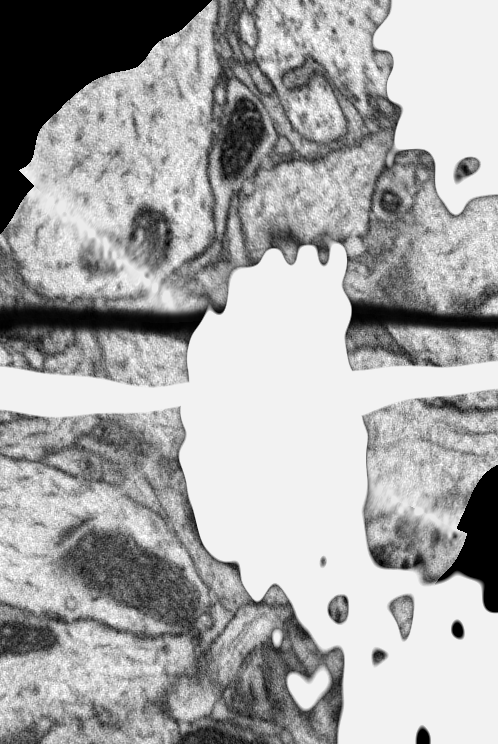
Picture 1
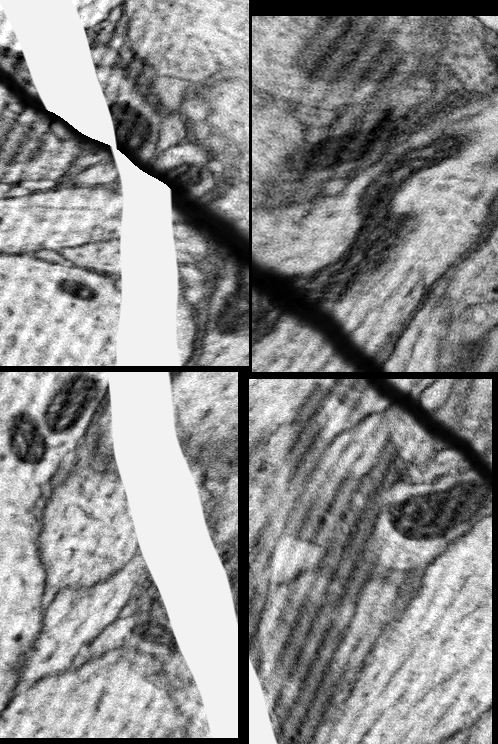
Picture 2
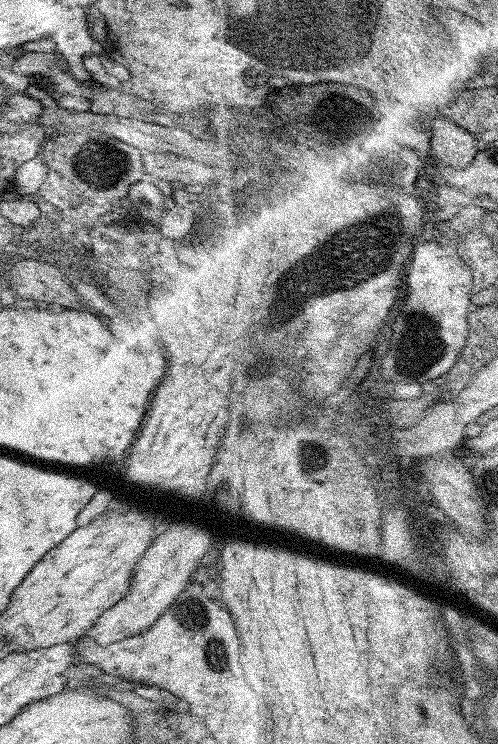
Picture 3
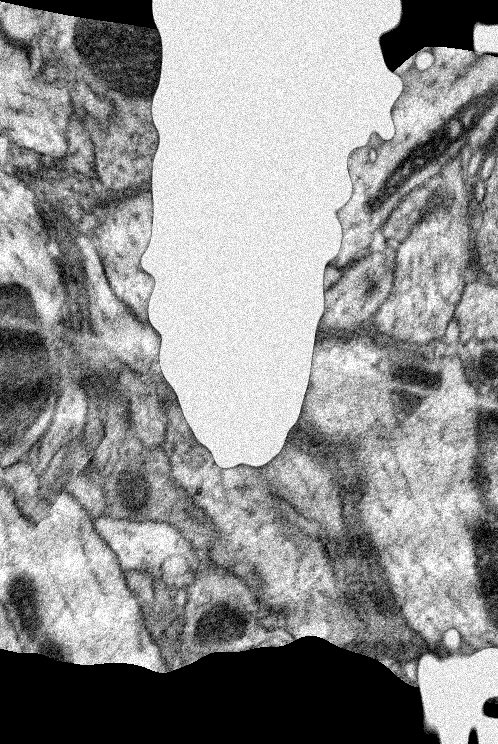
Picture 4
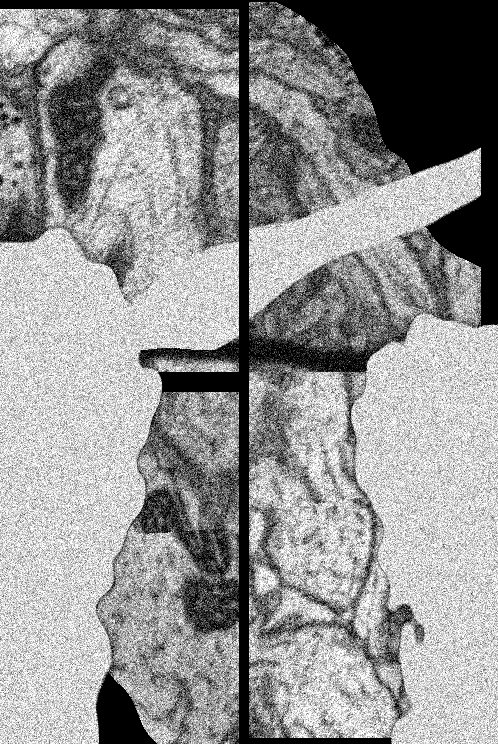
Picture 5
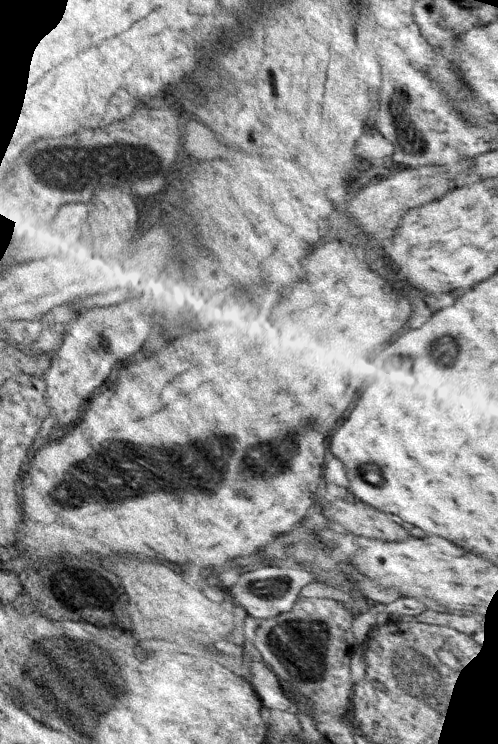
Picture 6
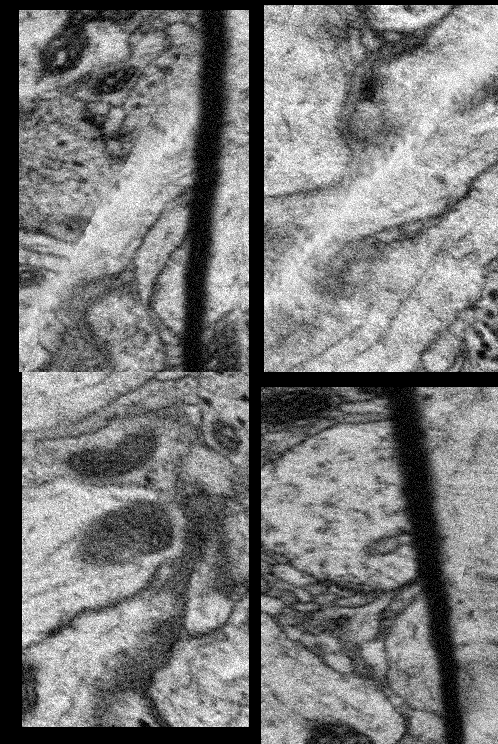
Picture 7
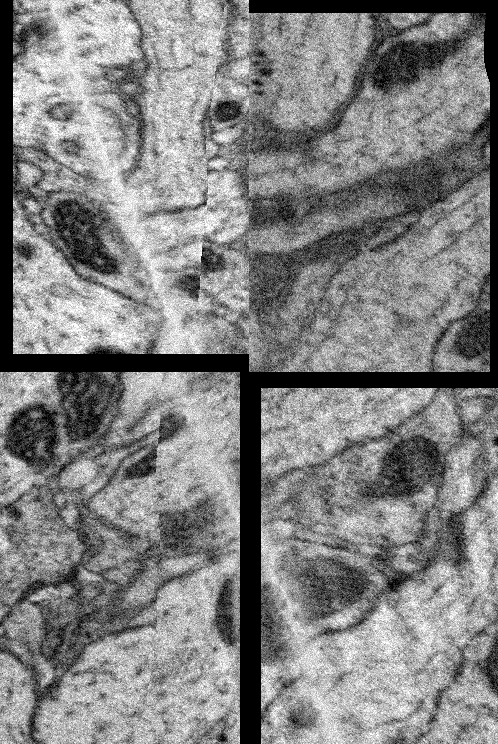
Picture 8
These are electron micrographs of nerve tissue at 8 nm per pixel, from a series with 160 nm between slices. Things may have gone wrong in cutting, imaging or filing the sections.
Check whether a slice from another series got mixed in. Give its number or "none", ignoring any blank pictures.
none

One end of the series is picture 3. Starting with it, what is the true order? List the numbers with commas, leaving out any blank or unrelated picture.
3, 6, 2, 5, 4, 8, 1, 7

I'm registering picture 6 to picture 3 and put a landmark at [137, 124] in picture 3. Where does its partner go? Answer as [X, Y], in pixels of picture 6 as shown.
[254, 661]

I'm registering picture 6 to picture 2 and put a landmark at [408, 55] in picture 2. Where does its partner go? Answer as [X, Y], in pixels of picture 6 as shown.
[42, 655]

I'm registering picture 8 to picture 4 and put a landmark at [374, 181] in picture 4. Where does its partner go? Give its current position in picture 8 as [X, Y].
[49, 299]

